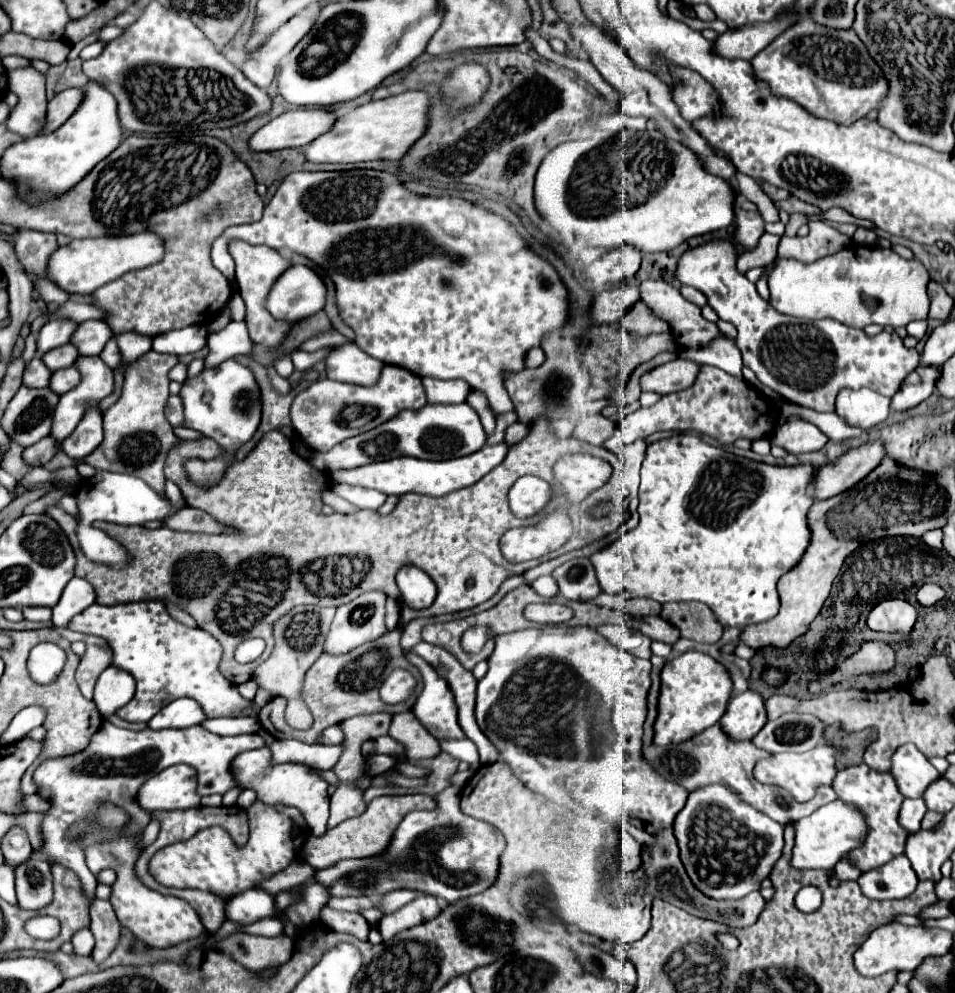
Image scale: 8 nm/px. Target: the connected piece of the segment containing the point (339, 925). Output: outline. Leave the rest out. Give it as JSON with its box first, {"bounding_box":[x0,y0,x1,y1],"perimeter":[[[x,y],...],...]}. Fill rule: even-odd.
{"bounding_box":[320,907,370,941],"perimeter":[[[324,907],[320,912],[320,921],[332,931],[348,933],[362,941],[368,939],[370,925],[360,913],[336,913],[336,911],[328,911]]]}

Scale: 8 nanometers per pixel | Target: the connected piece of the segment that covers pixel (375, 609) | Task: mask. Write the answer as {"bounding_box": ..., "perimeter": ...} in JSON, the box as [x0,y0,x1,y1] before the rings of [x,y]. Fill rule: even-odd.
{"bounding_box":[324,591,386,655],"perimeter":[[[372,591],[372,593],[364,593],[360,597],[356,597],[354,601],[340,605],[336,609],[336,617],[330,625],[328,637],[324,641],[324,653],[328,655],[344,655],[364,643],[370,643],[378,637],[382,637],[386,633],[384,625],[384,603],[386,603],[386,595],[380,591]]]}

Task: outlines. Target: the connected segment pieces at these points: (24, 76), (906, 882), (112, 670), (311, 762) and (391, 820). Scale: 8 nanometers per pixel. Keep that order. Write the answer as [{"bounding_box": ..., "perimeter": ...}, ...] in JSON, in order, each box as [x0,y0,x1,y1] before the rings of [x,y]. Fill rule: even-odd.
[{"bounding_box":[6,65,46,137],"perimeter":[[[32,65],[8,71],[8,89],[18,95],[18,105],[10,109],[6,127],[22,137],[34,137],[44,125],[46,91],[44,75]]]},{"bounding_box":[858,855,918,899],"perimeter":[[[900,855],[874,871],[862,873],[858,885],[868,899],[904,899],[914,893],[918,879],[908,857]]]},{"bounding_box":[94,667,134,717],"perimeter":[[[108,667],[100,673],[94,689],[94,703],[100,715],[112,717],[134,697],[134,679],[118,667]]]},{"bounding_box":[270,741,340,769],"perimeter":[[[274,741],[270,745],[272,765],[300,763],[314,769],[332,769],[340,757],[340,745],[308,745],[300,741]]]},{"bounding_box":[302,795,436,869],"perimeter":[[[400,795],[400,797],[376,797],[368,809],[362,813],[362,817],[354,817],[354,819],[346,819],[344,823],[336,825],[334,829],[328,829],[326,835],[320,837],[308,837],[308,841],[302,847],[302,855],[304,859],[314,867],[314,869],[322,869],[322,867],[330,867],[340,859],[348,859],[348,857],[370,857],[374,853],[380,853],[384,849],[384,845],[390,843],[392,833],[396,831],[396,827],[400,825],[400,821],[404,819],[406,813],[414,811],[414,809],[432,809],[436,807],[434,799],[428,795]]]}]

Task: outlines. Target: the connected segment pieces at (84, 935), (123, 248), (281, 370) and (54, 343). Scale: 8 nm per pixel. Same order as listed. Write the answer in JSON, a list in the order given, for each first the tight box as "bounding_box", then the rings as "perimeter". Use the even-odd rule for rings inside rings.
[{"bounding_box":[72,927,94,955],"perimeter":[[[88,927],[80,929],[74,933],[72,937],[72,945],[74,945],[74,953],[76,955],[90,955],[94,949],[94,935]]]},{"bounding_box":[48,231,164,297],"perimeter":[[[144,231],[140,235],[128,237],[100,237],[100,239],[74,239],[66,247],[58,247],[52,257],[48,259],[48,277],[56,283],[62,291],[70,295],[86,297],[94,293],[98,287],[118,279],[120,275],[154,265],[162,259],[164,247],[158,235],[152,231]]]},{"bounding_box":[274,355,294,379],"perimeter":[[[288,355],[280,357],[280,359],[274,363],[274,367],[276,367],[278,375],[282,375],[284,379],[288,379],[288,377],[292,375],[292,371],[294,371],[294,367],[292,367],[292,359],[290,359]]]},{"bounding_box":[36,321,76,357],"perimeter":[[[48,321],[40,329],[40,333],[38,333],[36,355],[42,357],[44,353],[48,353],[48,351],[52,351],[56,347],[66,345],[74,329],[76,329],[76,323],[74,321]]]}]

